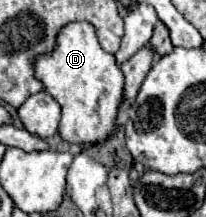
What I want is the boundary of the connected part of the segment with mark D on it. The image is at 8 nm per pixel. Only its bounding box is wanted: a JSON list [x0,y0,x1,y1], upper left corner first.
[32,21,124,145]

